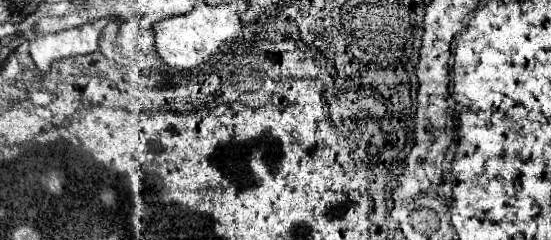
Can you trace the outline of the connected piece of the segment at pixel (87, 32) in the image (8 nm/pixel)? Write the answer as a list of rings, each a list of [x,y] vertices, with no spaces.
[[[104,18],[60,34],[36,34],[36,38],[32,38],[30,42],[30,56],[36,68],[44,74],[52,68],[54,62],[62,58],[96,52],[100,32],[108,22],[110,20]]]

